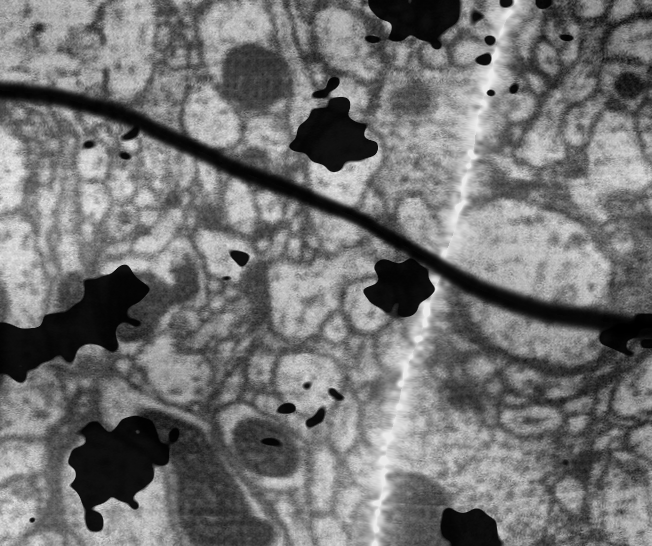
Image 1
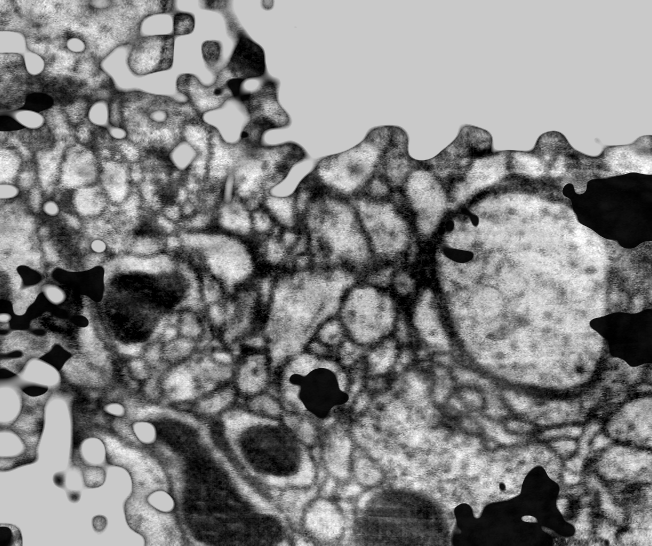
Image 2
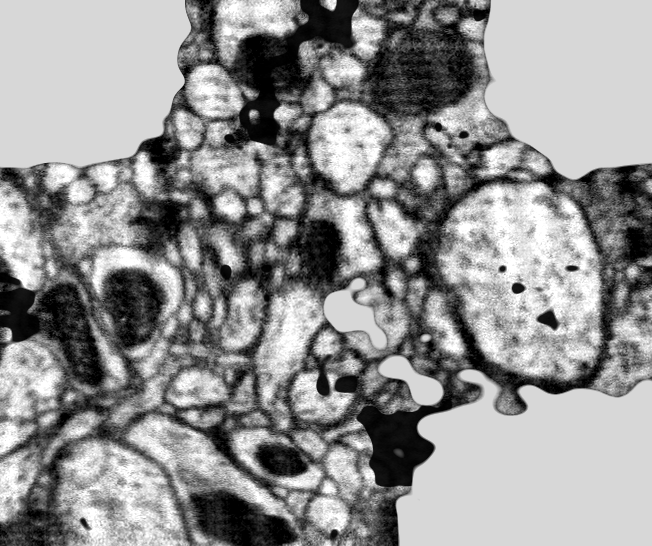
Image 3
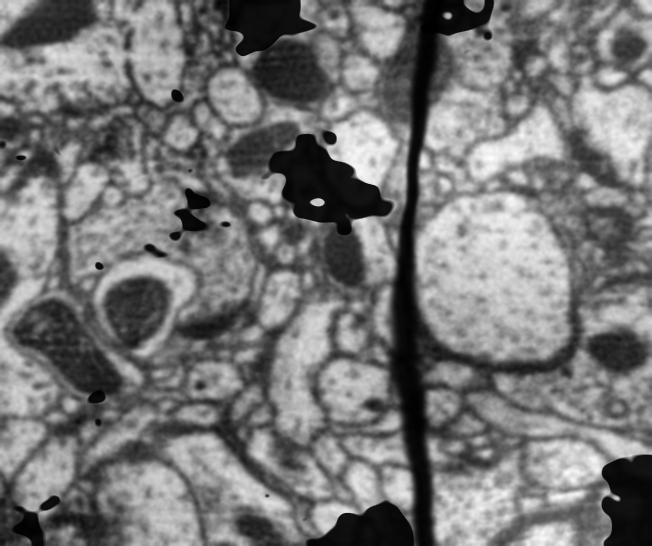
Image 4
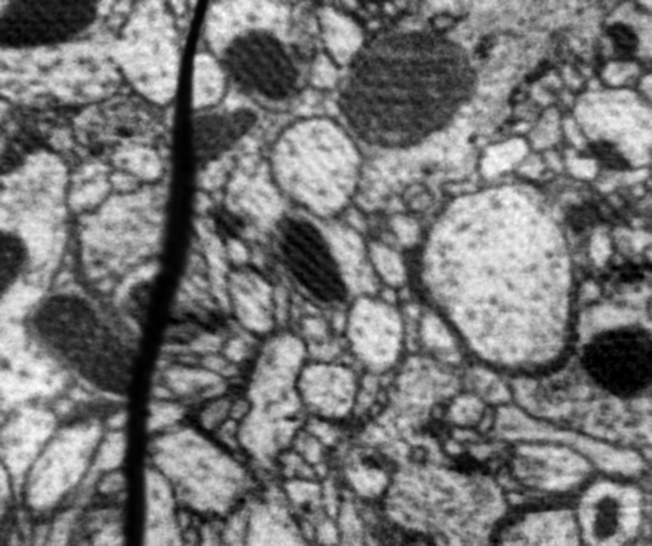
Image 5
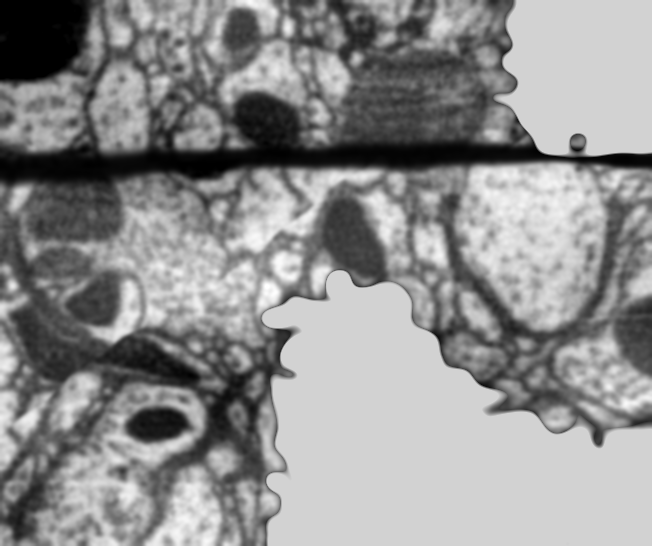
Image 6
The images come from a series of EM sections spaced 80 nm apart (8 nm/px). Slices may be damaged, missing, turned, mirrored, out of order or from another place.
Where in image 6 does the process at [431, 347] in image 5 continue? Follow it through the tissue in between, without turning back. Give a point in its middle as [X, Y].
[478, 316]

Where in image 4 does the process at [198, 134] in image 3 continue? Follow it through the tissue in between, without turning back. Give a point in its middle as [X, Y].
[208, 122]

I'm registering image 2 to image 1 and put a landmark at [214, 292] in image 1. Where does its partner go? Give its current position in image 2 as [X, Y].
[211, 294]

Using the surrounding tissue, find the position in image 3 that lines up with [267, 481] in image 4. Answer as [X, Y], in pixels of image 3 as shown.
[264, 479]

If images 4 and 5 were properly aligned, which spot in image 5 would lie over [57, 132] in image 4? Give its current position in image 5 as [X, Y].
[53, 126]

